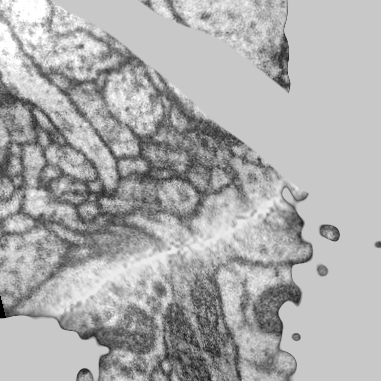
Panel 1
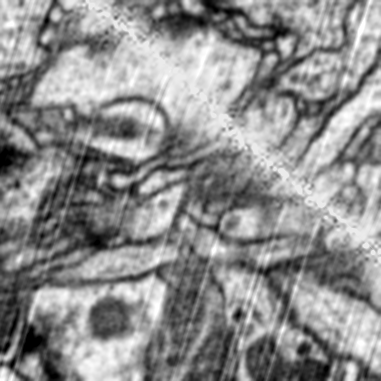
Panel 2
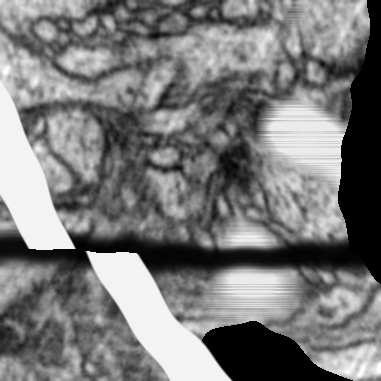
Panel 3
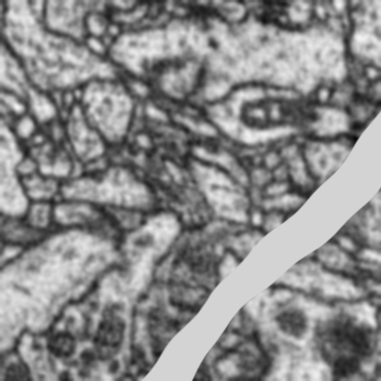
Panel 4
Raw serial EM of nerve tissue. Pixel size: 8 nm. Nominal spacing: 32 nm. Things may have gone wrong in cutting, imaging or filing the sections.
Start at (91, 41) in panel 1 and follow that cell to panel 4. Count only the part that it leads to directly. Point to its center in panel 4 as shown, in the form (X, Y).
(52, 61)

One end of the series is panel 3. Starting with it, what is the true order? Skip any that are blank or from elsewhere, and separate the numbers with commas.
3, 4, 2, 1

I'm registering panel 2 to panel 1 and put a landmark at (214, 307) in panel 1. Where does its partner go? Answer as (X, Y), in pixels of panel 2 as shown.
(174, 318)

